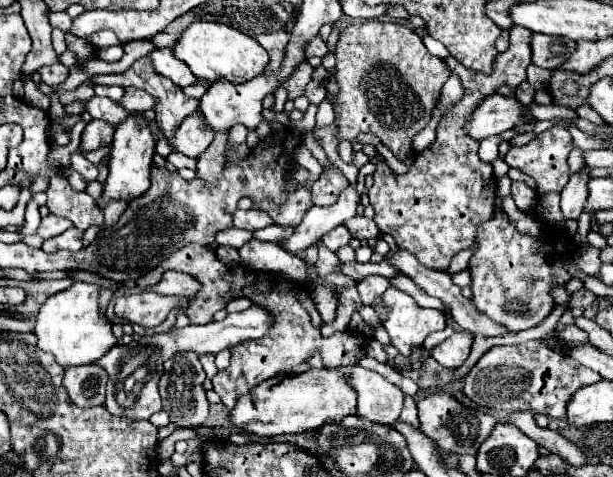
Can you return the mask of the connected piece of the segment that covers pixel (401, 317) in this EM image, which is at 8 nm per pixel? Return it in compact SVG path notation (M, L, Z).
M389 287L383 293L383 301L389 307L389 319L383 327L391 337L391 345L405 357L411 355L413 347L423 345L429 333L443 331L447 327L441 311L419 307L411 295L395 287Z

